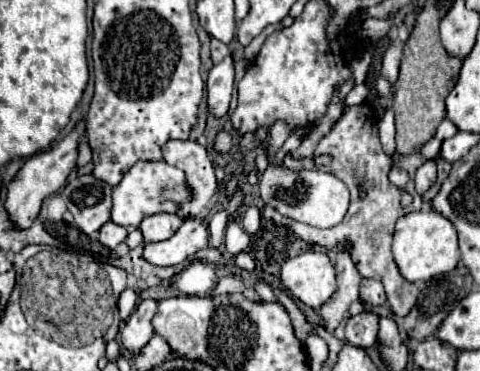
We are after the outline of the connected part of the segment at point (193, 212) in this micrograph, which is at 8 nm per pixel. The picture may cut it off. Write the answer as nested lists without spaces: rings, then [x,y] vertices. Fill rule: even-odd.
[[[170,140],[162,146],[162,156],[164,160],[170,164],[170,166],[176,166],[184,172],[184,180],[186,180],[186,186],[190,188],[190,194],[192,198],[188,202],[182,202],[178,206],[178,212],[176,216],[180,216],[182,220],[186,218],[198,218],[203,221],[209,221],[211,216],[216,212],[209,212],[210,204],[214,202],[214,205],[221,205],[221,210],[224,209],[224,204],[219,201],[220,198],[217,194],[218,181],[214,176],[214,166],[208,158],[208,152],[206,148],[202,148],[198,142],[192,142],[192,140]]]

